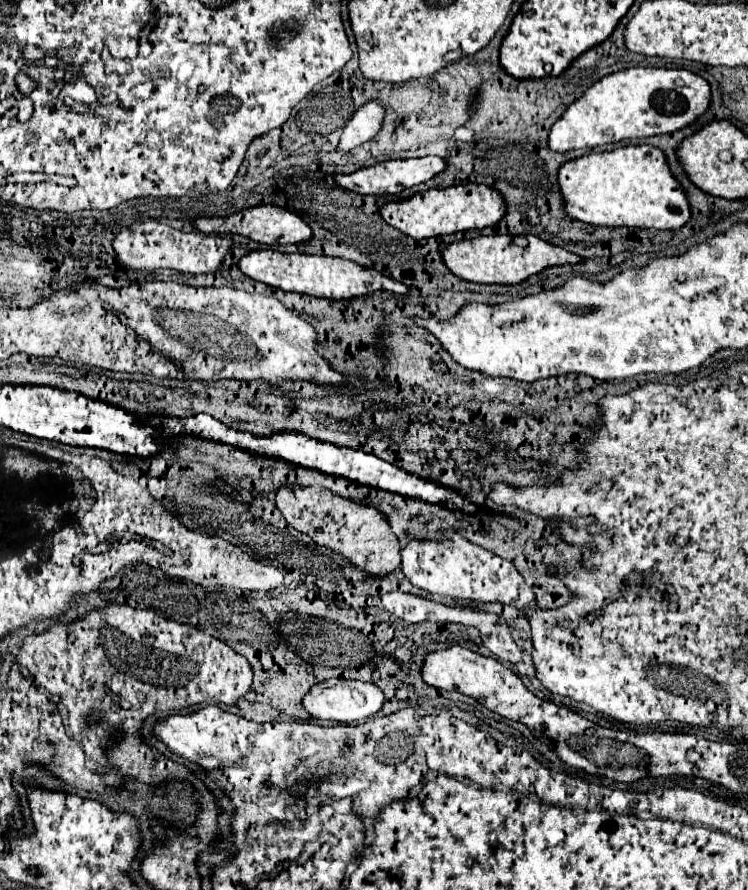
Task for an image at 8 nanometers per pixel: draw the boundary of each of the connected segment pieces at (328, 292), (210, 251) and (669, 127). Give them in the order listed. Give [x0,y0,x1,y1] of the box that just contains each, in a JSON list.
[[237,249,407,299],[113,221,231,275],[549,67,709,151]]

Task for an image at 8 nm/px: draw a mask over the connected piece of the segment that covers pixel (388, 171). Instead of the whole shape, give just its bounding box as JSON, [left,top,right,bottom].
[333,157,445,195]

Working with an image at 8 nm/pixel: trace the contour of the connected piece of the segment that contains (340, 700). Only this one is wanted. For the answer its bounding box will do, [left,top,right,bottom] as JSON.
[303,679,385,723]

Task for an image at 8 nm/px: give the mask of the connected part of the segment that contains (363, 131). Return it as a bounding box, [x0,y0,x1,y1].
[339,101,385,151]

